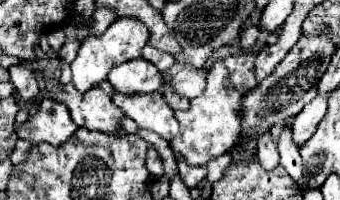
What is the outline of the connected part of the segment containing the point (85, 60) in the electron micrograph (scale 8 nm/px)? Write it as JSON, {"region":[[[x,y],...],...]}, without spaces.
{"region":[[[121,16],[117,18],[103,34],[91,34],[79,48],[75,62],[71,62],[71,70],[73,70],[73,84],[79,92],[87,92],[91,90],[97,82],[107,80],[109,72],[113,66],[119,66],[127,60],[133,58],[141,58],[141,50],[143,46],[149,42],[149,30],[143,22],[139,22],[137,18],[129,18],[129,16]]]}

